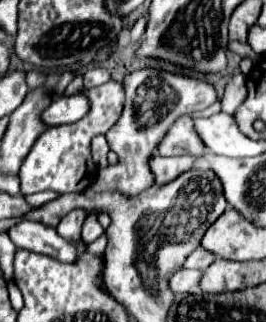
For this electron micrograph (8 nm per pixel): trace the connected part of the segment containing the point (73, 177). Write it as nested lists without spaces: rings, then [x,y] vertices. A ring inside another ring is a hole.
[[[110,80],[110,82],[106,82],[106,84],[102,84],[102,86],[98,86],[98,88],[90,88],[90,90],[82,90],[86,96],[90,96],[90,112],[86,114],[86,118],[82,118],[82,120],[78,120],[78,122],[74,122],[74,124],[60,124],[60,126],[48,126],[42,134],[40,134],[40,138],[36,140],[36,144],[32,146],[32,150],[28,152],[28,156],[26,156],[26,162],[22,162],[22,166],[20,166],[20,184],[22,184],[22,194],[34,194],[34,192],[42,192],[42,190],[55,190],[58,194],[66,194],[72,192],[80,192],[82,188],[86,188],[94,182],[94,177],[92,172],[94,172],[94,164],[92,164],[92,160],[90,160],[90,140],[94,138],[94,136],[98,136],[98,134],[104,134],[104,132],[108,132],[110,130],[110,126],[114,126],[116,124],[116,120],[120,118],[120,114],[122,114],[122,106],[124,106],[124,88],[122,88],[122,84],[120,82],[114,82],[114,80]]]

